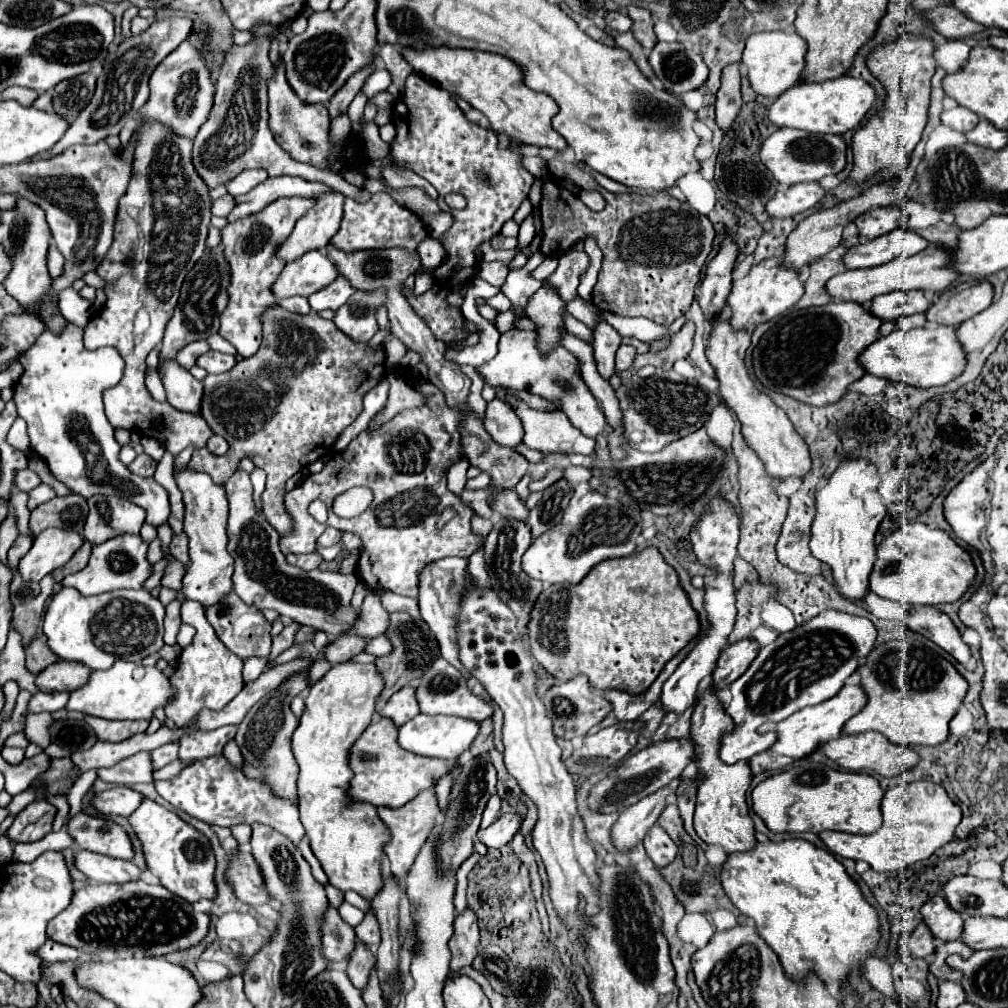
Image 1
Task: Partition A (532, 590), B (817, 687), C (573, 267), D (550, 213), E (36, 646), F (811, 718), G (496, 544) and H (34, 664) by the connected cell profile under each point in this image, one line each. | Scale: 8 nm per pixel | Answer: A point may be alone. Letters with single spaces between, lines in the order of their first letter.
A G
B
C
D
E H
F

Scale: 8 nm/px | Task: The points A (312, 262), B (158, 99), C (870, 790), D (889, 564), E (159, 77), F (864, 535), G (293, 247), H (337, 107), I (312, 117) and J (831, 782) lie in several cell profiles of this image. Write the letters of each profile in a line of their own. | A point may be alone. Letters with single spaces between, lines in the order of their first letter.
A
B E
C J
D
F
G
H
I

